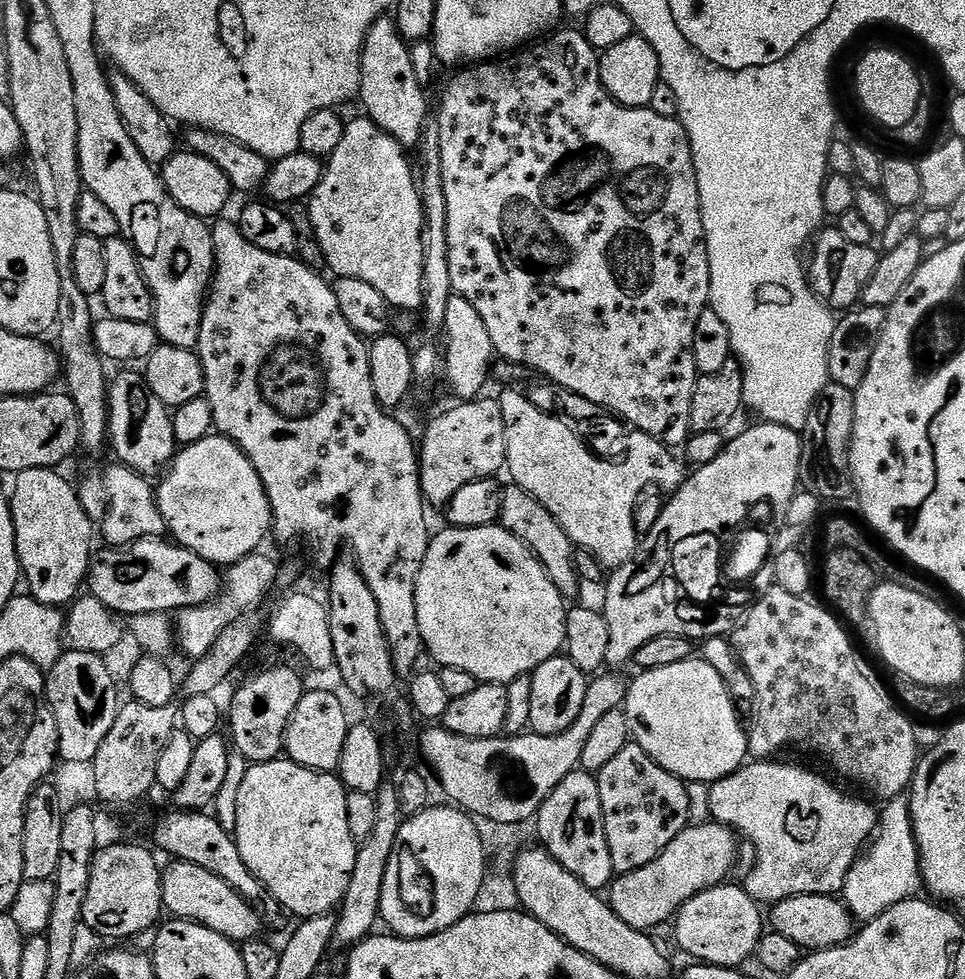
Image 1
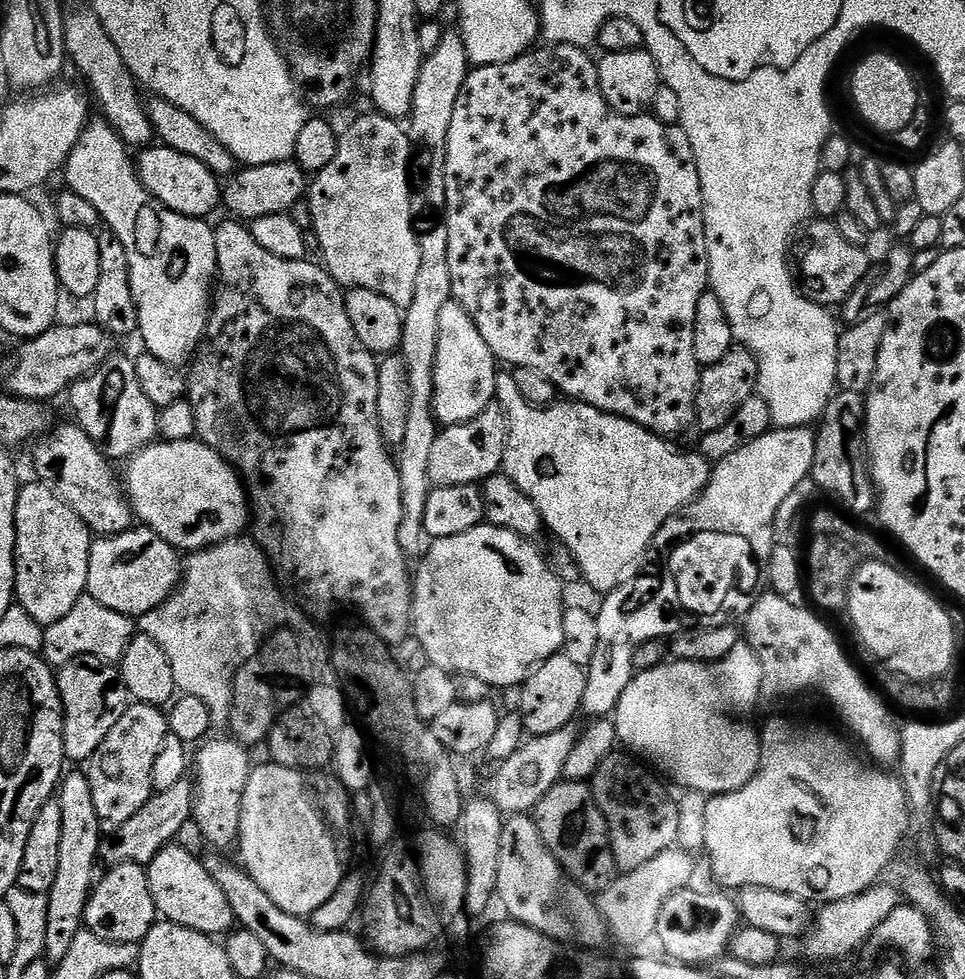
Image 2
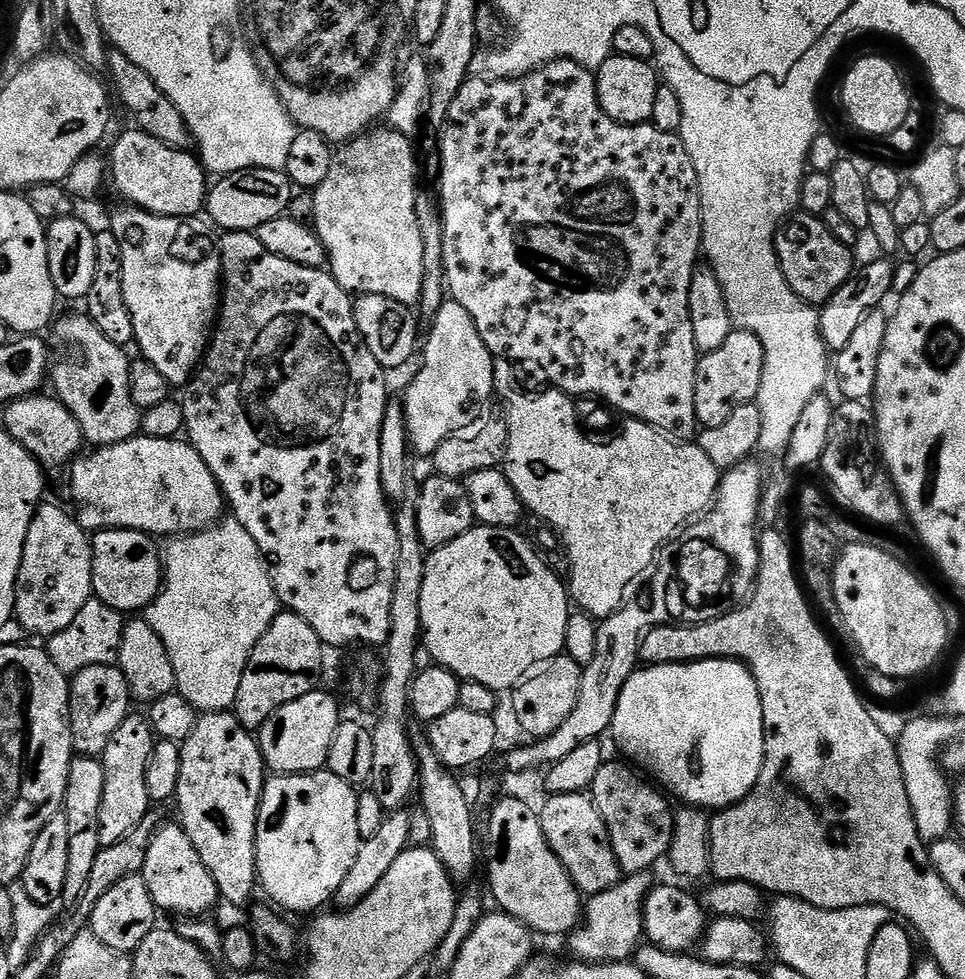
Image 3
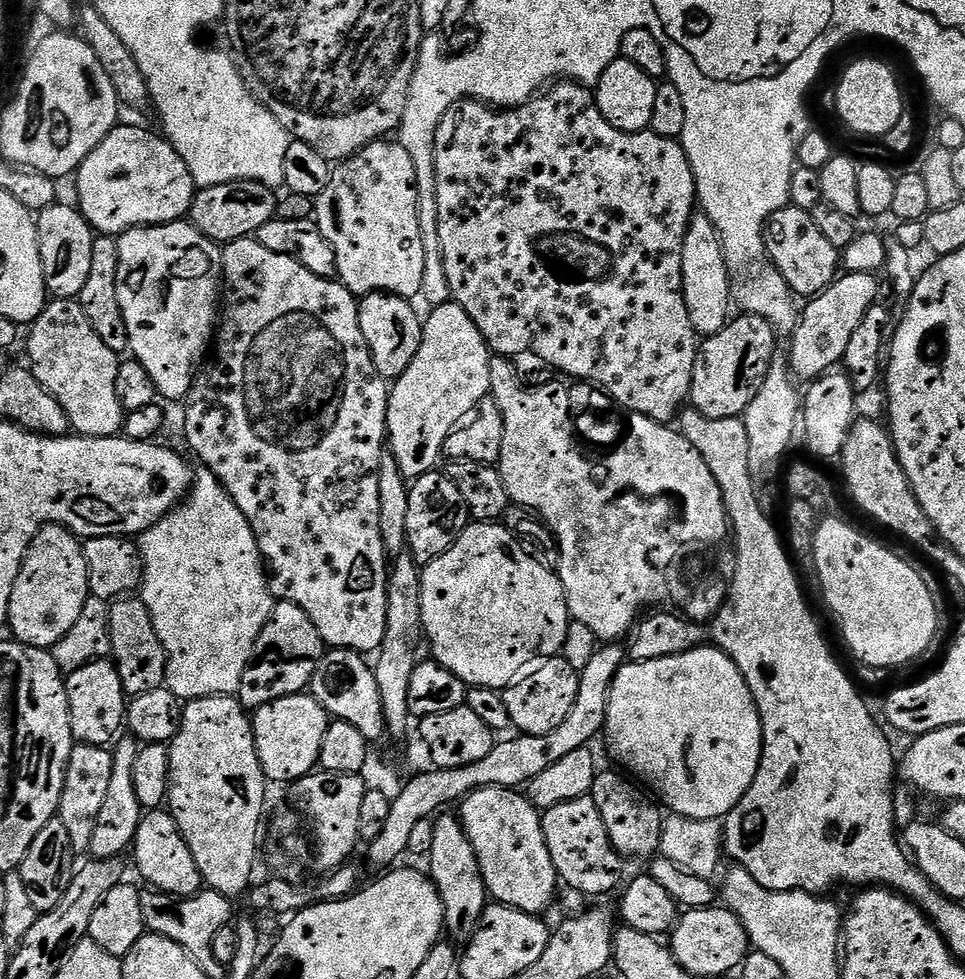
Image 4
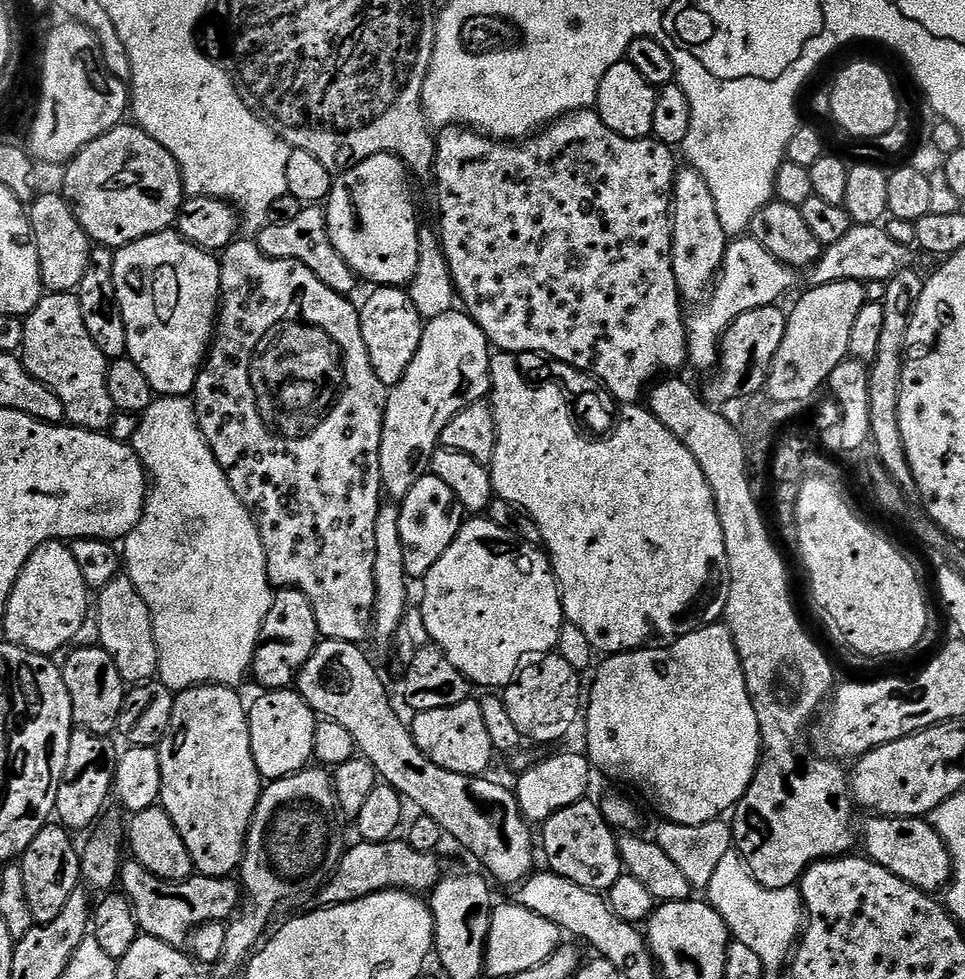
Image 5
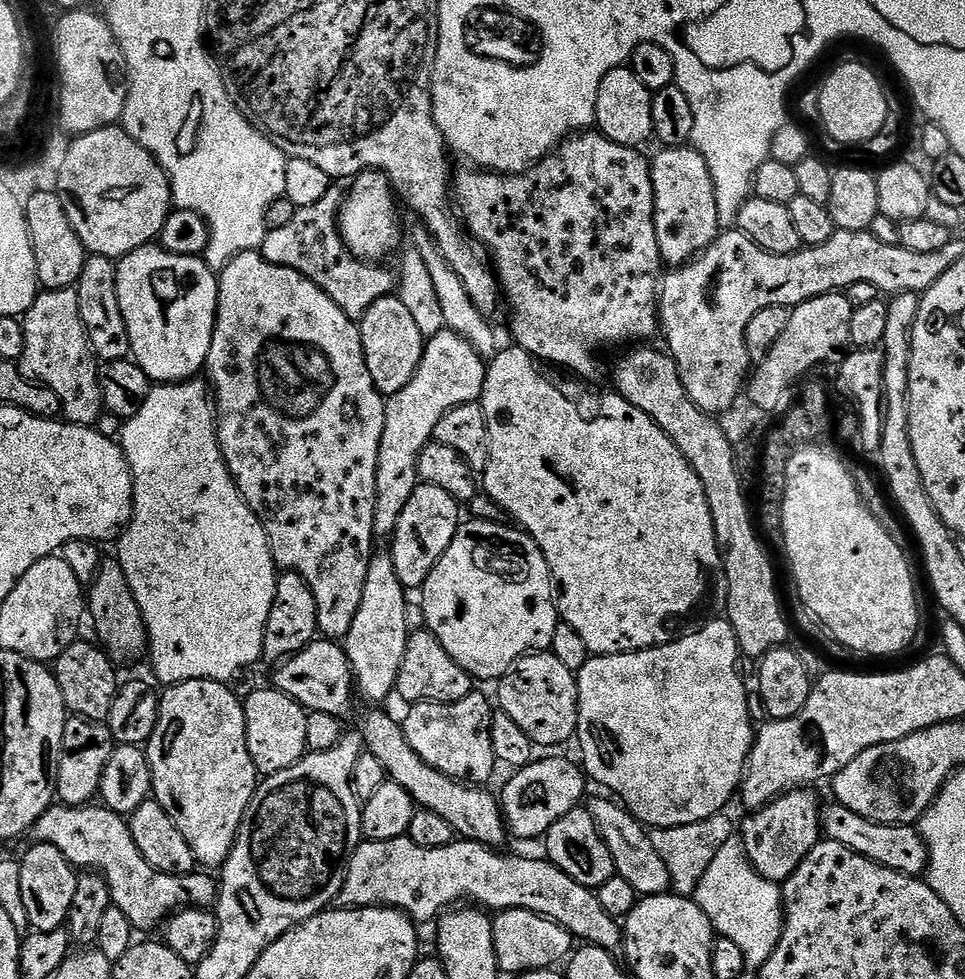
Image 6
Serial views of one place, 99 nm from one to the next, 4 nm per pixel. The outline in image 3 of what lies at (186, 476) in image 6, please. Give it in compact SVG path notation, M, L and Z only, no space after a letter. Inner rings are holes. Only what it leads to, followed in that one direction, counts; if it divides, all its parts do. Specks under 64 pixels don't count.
M234 518L221 519L215 526L205 528L202 532L178 536L169 539L165 544L168 545L163 545L162 548L164 582L162 591L156 596L156 601L146 609L148 625L152 627L154 634L158 634L158 638L162 638L162 646L166 646L166 654L170 654L170 666L174 666L176 691L179 692L182 698L186 698L186 702L190 702L196 707L197 713L226 712L235 709L238 686L242 682L242 674L246 670L250 654L254 650L254 646L258 646L262 634L266 634L270 622L274 622L274 618L282 611L280 599L272 585L269 569L262 559L262 553L254 542L254 538L250 538L250 534L246 534L246 530Z

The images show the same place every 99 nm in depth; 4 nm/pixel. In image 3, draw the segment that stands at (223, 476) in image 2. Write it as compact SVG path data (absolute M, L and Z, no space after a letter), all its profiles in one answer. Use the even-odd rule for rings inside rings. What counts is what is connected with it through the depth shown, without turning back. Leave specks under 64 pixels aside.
M137 434L126 442L97 447L89 456L81 455L72 461L71 472L72 496L80 507L79 522L86 530L132 528L153 538L175 538L213 527L226 512L224 493L214 474L210 474L210 466L202 462L198 450L194 450L191 443L180 438L164 440Z

